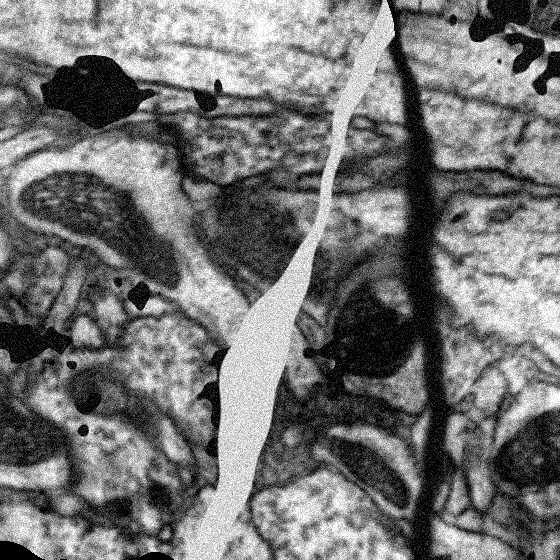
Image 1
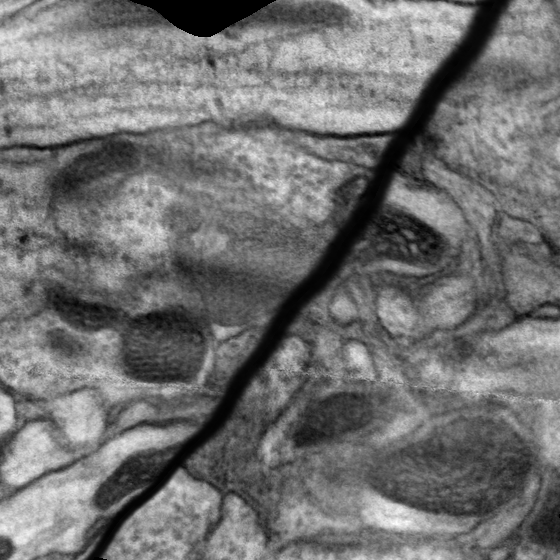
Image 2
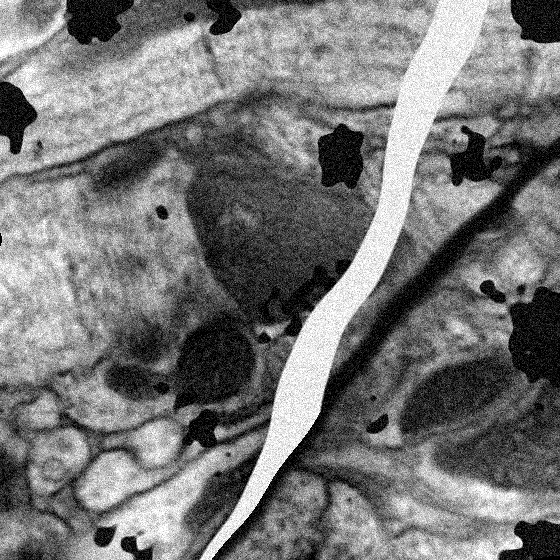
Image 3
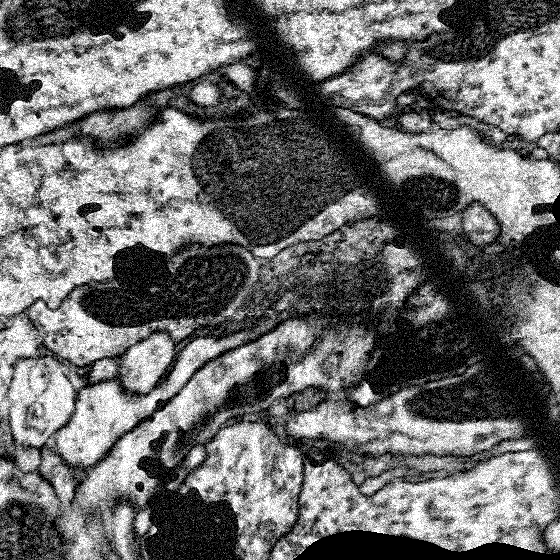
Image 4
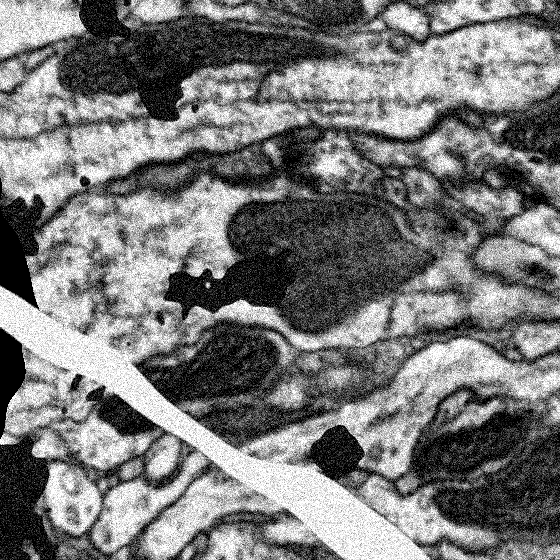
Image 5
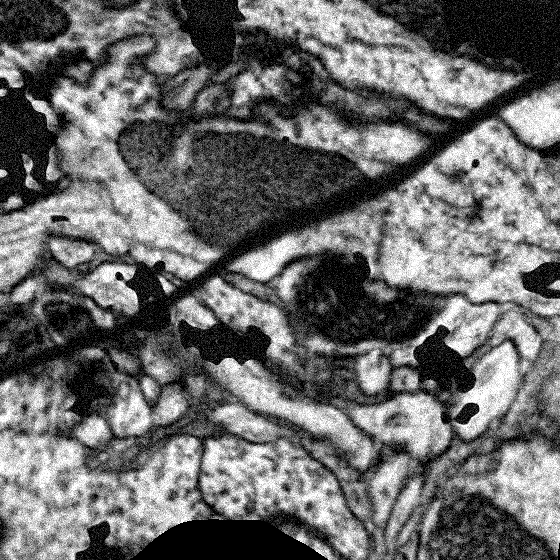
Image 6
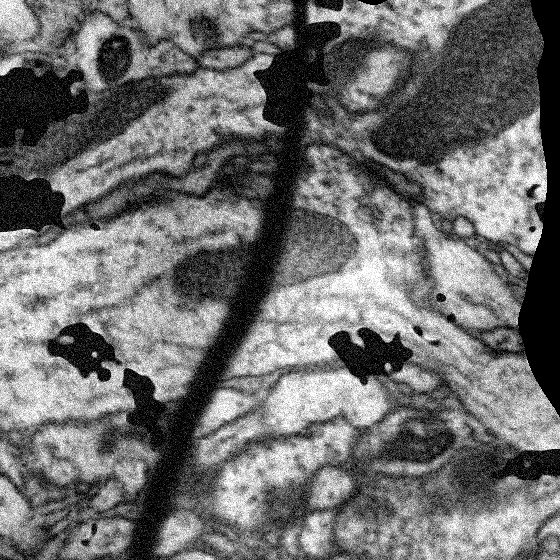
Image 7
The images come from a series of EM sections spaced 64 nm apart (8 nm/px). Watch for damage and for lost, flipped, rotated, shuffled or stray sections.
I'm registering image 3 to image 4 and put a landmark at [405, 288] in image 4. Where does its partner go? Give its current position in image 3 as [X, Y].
[414, 342]

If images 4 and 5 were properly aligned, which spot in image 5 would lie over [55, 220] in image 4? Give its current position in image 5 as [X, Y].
[96, 289]

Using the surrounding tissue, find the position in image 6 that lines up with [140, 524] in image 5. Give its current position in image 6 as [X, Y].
[393, 440]

